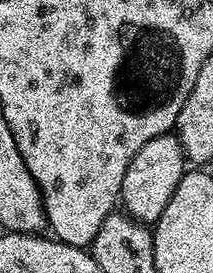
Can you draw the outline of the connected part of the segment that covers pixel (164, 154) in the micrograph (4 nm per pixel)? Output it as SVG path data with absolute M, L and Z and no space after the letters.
M176 135L159 136L146 142L146 146L142 146L138 154L134 154L130 166L126 166L126 178L122 178L119 199L123 211L139 220L141 224L155 225L162 210L166 210L166 202L170 202L170 194L174 194L185 171L186 157L180 145L180 139Z

